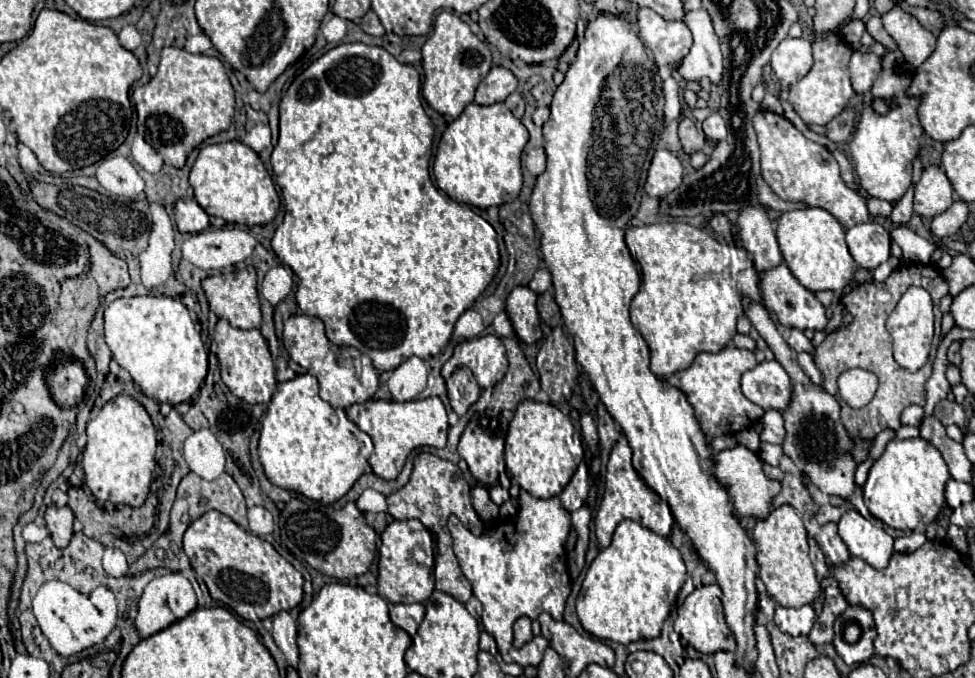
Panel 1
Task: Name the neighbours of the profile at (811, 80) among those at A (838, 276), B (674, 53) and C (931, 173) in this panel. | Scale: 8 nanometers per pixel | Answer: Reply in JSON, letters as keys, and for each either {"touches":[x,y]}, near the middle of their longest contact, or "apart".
{"A":"apart","B":"apart","C":"apart"}

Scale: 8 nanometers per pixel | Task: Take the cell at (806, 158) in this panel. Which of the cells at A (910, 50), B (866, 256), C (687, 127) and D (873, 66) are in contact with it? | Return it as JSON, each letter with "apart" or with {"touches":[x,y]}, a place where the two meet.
{"A":"apart","B":{"touches":[858,224]},"C":"apart","D":"apart"}

